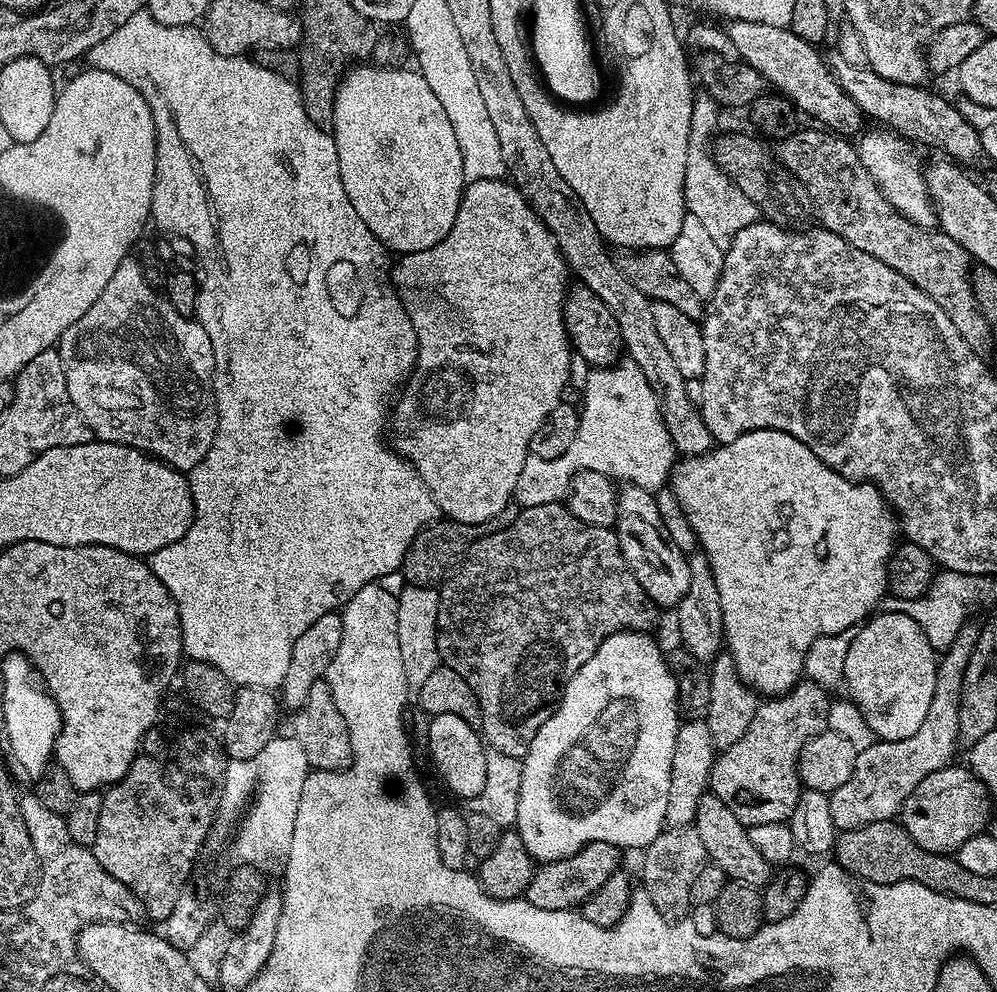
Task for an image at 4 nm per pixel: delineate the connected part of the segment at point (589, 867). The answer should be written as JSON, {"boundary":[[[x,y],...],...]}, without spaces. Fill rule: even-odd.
{"boundary":[[[590,842],[572,856],[540,864],[532,873],[532,880],[524,891],[523,899],[538,906],[538,910],[567,912],[579,909],[599,888],[606,886],[606,878],[621,871],[620,856],[621,849],[615,848],[610,842]]]}

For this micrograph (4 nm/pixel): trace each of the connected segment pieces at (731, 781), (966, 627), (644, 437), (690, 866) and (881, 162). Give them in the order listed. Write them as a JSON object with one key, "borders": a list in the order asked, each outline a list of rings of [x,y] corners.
{"borders":[[[[801,679],[800,683],[795,684],[788,692],[783,692],[781,696],[757,703],[754,719],[750,726],[746,726],[746,734],[742,734],[742,738],[738,738],[734,746],[723,749],[717,755],[716,761],[712,763],[711,795],[722,798],[722,802],[730,806],[734,818],[738,818],[738,822],[742,822],[745,828],[762,826],[764,822],[791,821],[802,791],[800,751],[809,740],[828,731],[831,705],[829,689],[818,686],[813,680]]],[[[964,623],[962,630],[958,630],[958,638],[939,657],[934,699],[930,701],[930,711],[922,726],[918,726],[918,734],[910,734],[910,738],[901,740],[877,742],[857,751],[854,774],[850,774],[850,778],[828,797],[830,818],[834,818],[837,830],[861,828],[870,822],[899,817],[900,807],[906,798],[910,798],[914,786],[918,786],[926,774],[934,774],[934,770],[942,770],[953,763],[952,755],[958,749],[960,739],[958,710],[962,702],[962,678],[966,674],[966,662],[970,662],[970,654],[974,654],[979,633],[975,623]]],[[[624,358],[606,368],[589,371],[588,381],[584,384],[584,408],[579,409],[580,425],[578,434],[574,434],[574,442],[570,442],[570,450],[556,460],[537,460],[529,454],[522,466],[522,474],[518,474],[518,486],[514,497],[520,508],[530,506],[546,506],[559,504],[567,497],[568,488],[580,470],[598,470],[598,474],[606,474],[616,482],[637,484],[642,490],[657,493],[669,483],[670,473],[674,467],[674,449],[668,428],[664,425],[664,416],[660,413],[660,402],[656,399],[656,391],[646,382],[642,370],[631,360]]],[[[695,827],[668,828],[654,838],[648,847],[643,849],[644,884],[642,890],[650,898],[650,902],[663,916],[680,918],[692,904],[692,887],[694,878],[698,878],[698,870],[708,860],[706,850],[702,846],[702,838],[698,838]]],[[[888,130],[880,131],[884,132],[866,133],[867,131],[865,131],[863,135],[859,137],[861,140],[860,144],[858,143],[858,151],[862,166],[866,166],[866,170],[870,174],[870,178],[874,178],[874,182],[878,187],[880,187],[882,194],[887,198],[887,200],[889,200],[889,202],[891,202],[893,208],[895,208],[897,212],[900,212],[904,217],[906,217],[906,219],[910,222],[914,222],[918,226],[935,229],[938,224],[936,219],[936,210],[932,203],[932,199],[928,197],[928,187],[924,181],[924,172],[922,171],[922,168],[919,168],[914,161],[908,160],[907,146],[909,147],[909,145],[905,143],[899,135],[893,134]]]]}

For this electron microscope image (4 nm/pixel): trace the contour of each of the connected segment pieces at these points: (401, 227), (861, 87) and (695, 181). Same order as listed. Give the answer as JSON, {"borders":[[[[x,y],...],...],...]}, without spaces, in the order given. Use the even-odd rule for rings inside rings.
{"borders":[[[[408,66],[349,67],[336,85],[330,131],[336,139],[338,170],[346,198],[350,198],[350,206],[358,210],[358,218],[366,222],[389,253],[430,250],[430,246],[450,234],[466,187],[462,150],[450,118],[446,118],[446,110],[442,110],[442,102],[438,102],[434,90],[430,90],[430,82],[426,82],[419,71]]],[[[838,54],[827,57],[826,63],[840,88],[867,117],[870,115],[876,120],[881,120],[884,123],[881,125],[887,126],[909,141],[917,140],[920,144],[929,144],[930,147],[937,148],[949,161],[969,166],[968,164],[974,163],[976,159],[981,159],[978,134],[974,126],[966,122],[955,103],[943,100],[936,92],[927,92],[927,87],[895,84],[874,74],[872,68],[850,66],[850,62],[846,62],[846,58]]],[[[692,150],[688,153],[684,206],[687,215],[698,218],[698,222],[702,222],[702,227],[710,234],[710,238],[714,238],[716,245],[723,249],[727,249],[731,244],[738,230],[757,223],[758,220],[754,202],[750,202],[750,198],[746,198],[746,194],[742,194],[742,190],[738,190],[734,182],[726,178],[726,174],[722,174],[720,167],[712,160],[711,151],[708,150],[704,152]]]]}

